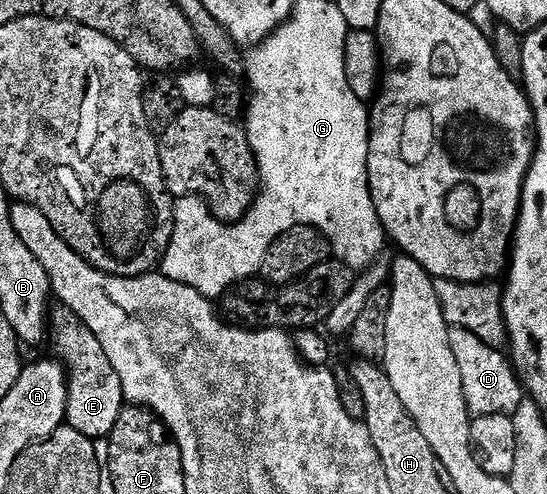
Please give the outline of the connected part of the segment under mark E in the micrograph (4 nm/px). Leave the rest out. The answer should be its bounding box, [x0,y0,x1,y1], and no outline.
[47,306,127,442]

